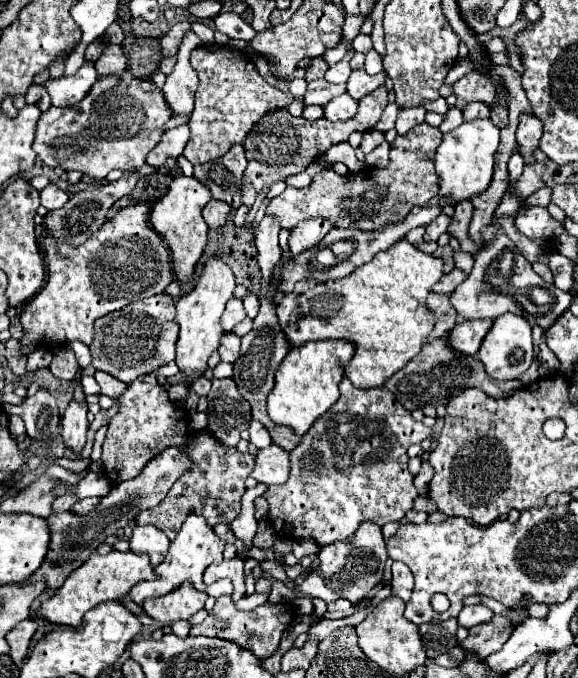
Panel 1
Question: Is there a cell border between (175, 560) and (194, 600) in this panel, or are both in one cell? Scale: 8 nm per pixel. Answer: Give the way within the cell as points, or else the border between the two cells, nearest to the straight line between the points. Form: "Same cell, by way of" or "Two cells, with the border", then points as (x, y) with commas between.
Two cells, with the border (142, 605), (146, 598), (155, 598), (169, 594), (187, 581), (191, 582), (195, 589), (204, 591)

